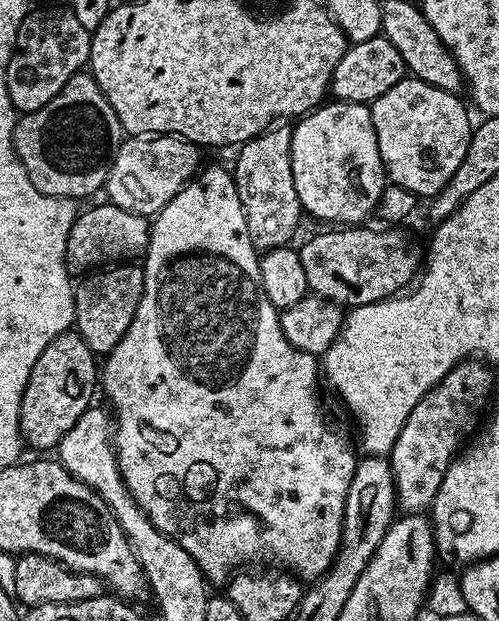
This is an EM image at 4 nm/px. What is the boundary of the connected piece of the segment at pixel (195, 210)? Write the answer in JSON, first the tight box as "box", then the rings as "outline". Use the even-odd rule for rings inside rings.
{"box":[100,166,360,583],"outline":[[[210,166],[205,170],[206,167],[179,194],[172,196],[172,200],[168,200],[168,204],[164,204],[162,210],[153,215],[150,222],[150,244],[146,247],[144,255],[146,275],[144,276],[142,299],[136,308],[136,316],[132,320],[128,332],[124,332],[120,344],[116,344],[116,348],[112,348],[112,352],[105,355],[104,365],[100,370],[100,390],[101,393],[102,390],[106,393],[106,398],[110,401],[111,406],[109,406],[109,409],[112,411],[112,441],[114,444],[114,454],[118,457],[120,476],[124,480],[128,492],[136,500],[139,508],[152,520],[154,527],[160,532],[164,532],[172,540],[176,540],[176,544],[180,544],[180,548],[184,548],[184,552],[188,552],[188,556],[192,556],[192,560],[196,560],[196,564],[202,569],[202,573],[206,575],[207,583],[225,583],[235,573],[236,568],[245,567],[242,566],[245,562],[273,564],[283,571],[293,572],[299,579],[307,580],[306,578],[310,578],[309,580],[317,580],[334,563],[334,557],[338,554],[338,547],[342,545],[342,521],[344,520],[344,504],[348,500],[348,484],[352,484],[354,469],[357,468],[360,458],[359,455],[354,455],[354,446],[350,443],[349,436],[344,431],[337,430],[332,423],[326,422],[326,414],[322,411],[321,404],[318,403],[318,382],[320,386],[319,359],[315,355],[301,351],[300,348],[293,347],[285,339],[284,332],[281,331],[279,311],[270,303],[268,296],[264,296],[264,288],[260,284],[260,268],[258,267],[260,254],[259,251],[254,249],[252,236],[248,236],[248,224],[244,220],[244,208],[240,204],[240,196],[236,192],[236,184],[234,183],[231,171],[229,169],[221,170],[218,166]]]}

